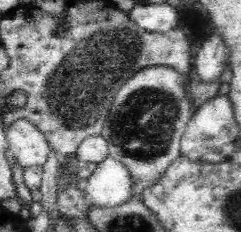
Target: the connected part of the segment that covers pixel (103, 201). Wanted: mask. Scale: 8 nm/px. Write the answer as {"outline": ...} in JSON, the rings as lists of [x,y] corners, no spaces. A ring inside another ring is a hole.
{"outline":[[[104,158],[85,179],[84,192],[93,207],[116,208],[133,196],[130,172],[122,162]]]}

